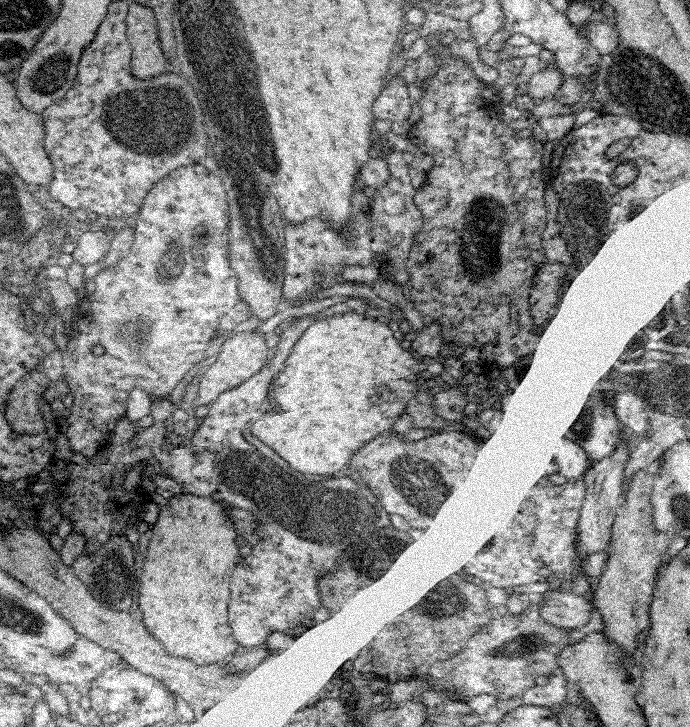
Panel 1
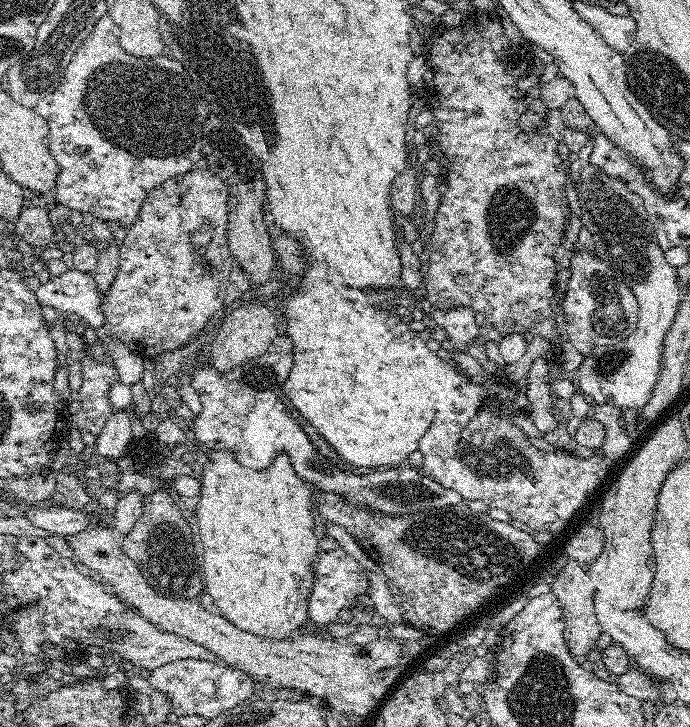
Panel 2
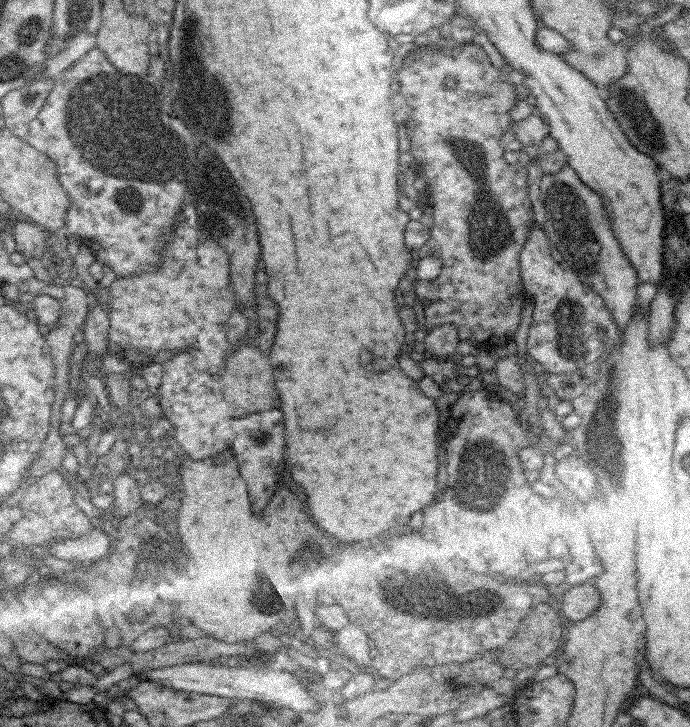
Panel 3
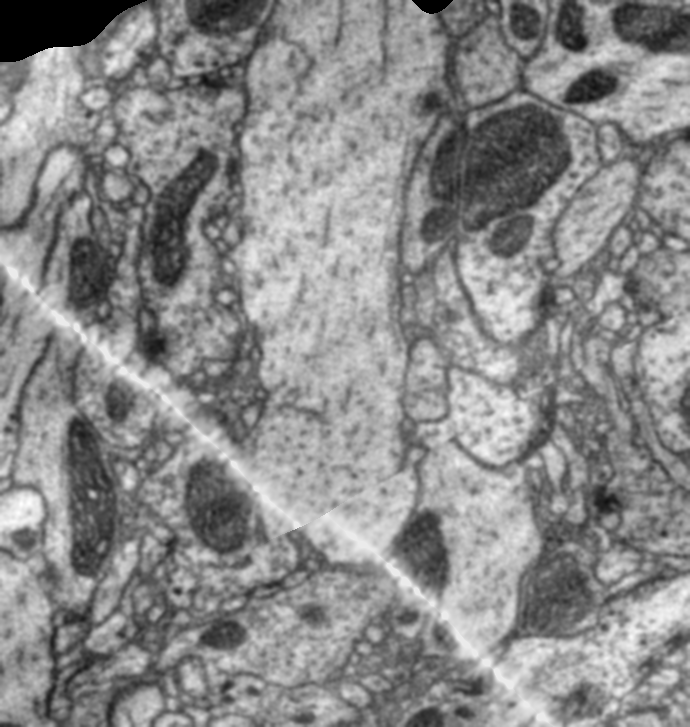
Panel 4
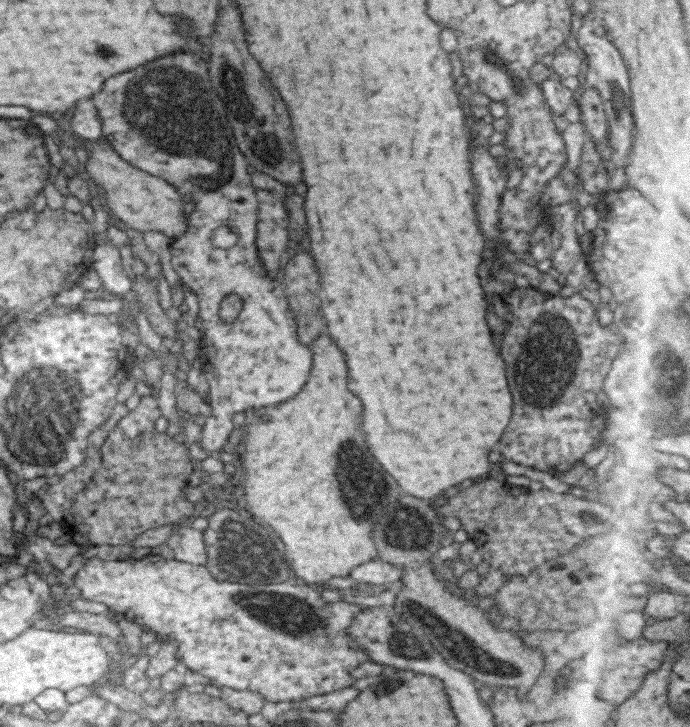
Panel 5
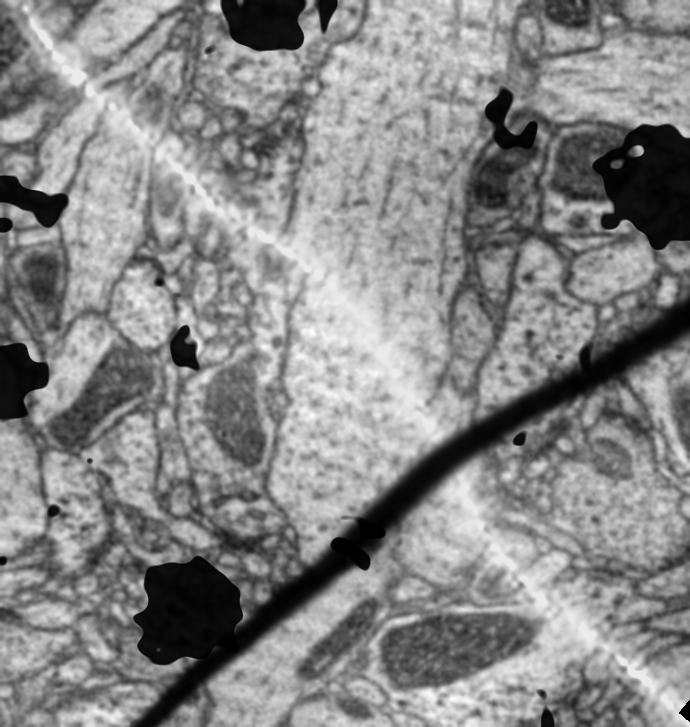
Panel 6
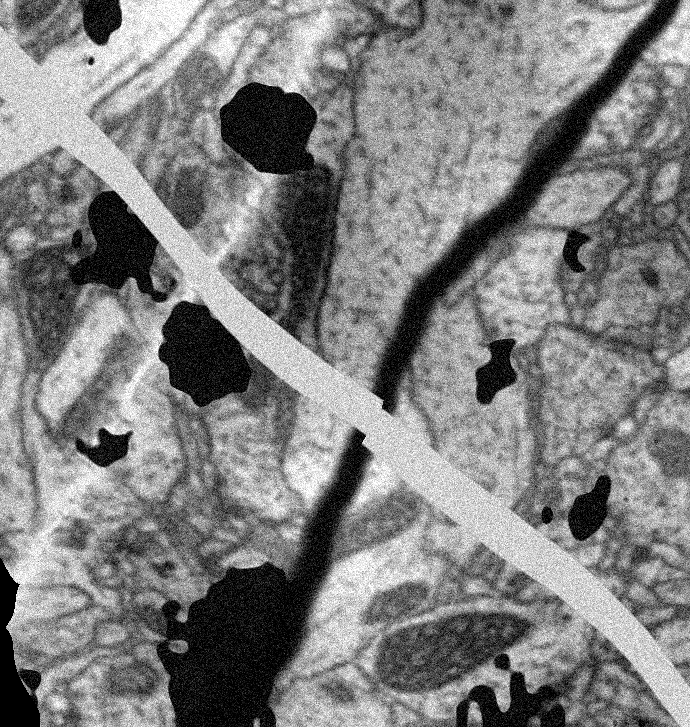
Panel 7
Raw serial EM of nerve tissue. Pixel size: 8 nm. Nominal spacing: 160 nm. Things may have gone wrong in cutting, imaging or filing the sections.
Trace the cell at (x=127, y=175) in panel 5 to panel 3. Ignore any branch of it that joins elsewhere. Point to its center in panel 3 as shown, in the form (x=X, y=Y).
(x=28, y=181)

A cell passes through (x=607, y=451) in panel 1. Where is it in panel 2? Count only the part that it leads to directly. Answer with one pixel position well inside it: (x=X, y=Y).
(x=623, y=375)

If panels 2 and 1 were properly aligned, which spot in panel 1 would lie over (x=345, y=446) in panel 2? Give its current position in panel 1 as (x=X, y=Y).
(x=287, y=462)

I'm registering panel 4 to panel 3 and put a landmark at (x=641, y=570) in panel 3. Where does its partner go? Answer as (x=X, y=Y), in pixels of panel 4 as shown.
(x=61, y=648)

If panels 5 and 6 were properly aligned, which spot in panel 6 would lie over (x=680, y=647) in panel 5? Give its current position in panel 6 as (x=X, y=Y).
(x=114, y=710)

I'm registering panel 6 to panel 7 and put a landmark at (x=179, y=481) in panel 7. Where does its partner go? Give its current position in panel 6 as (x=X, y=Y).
(x=161, y=492)

